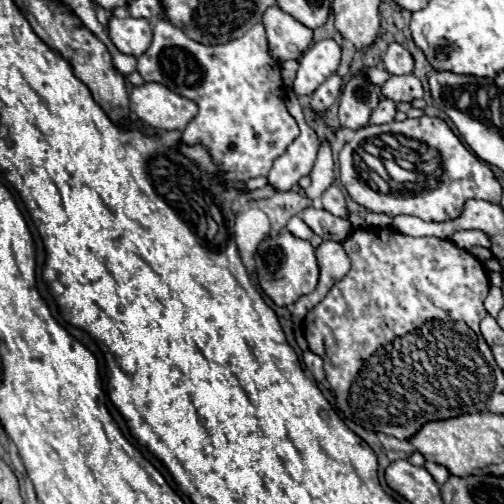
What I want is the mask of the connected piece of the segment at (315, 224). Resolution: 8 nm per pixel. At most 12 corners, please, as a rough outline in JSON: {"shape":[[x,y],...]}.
{"shape":[[307,207],[301,218],[321,238],[330,229],[330,212]]}

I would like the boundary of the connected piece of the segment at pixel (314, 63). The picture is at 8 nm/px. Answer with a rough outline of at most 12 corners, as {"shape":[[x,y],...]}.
{"shape":[[334,39],[300,59],[296,95],[312,95],[340,65]]}

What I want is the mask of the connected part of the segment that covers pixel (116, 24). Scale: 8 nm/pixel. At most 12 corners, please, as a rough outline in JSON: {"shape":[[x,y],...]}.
{"shape":[[110,17],[112,43],[140,57],[152,41],[148,19]]}

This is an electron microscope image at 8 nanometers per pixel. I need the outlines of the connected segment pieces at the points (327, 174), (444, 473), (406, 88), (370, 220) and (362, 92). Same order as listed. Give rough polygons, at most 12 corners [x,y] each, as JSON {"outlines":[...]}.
{"outlines":[[[328,139],[320,143],[306,197],[318,199],[334,183]],[[424,463],[424,469],[442,485],[450,473],[442,465]],[[414,73],[392,75],[382,95],[400,103],[424,95]],[[364,211],[370,227],[390,227],[392,217],[384,213]],[[360,71],[342,91],[340,125],[366,127],[376,87]]]}

